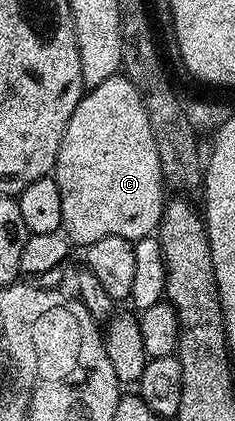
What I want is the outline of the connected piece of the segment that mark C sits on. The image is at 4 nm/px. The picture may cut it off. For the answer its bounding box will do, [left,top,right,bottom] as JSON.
[54,76,166,247]

